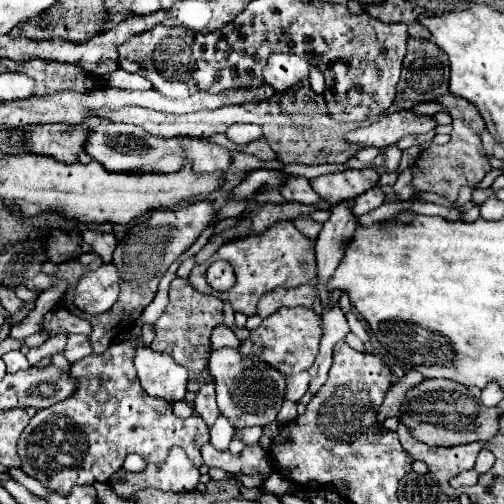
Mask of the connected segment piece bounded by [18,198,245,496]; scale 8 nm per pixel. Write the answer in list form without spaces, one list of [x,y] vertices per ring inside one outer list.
[[[232,198],[222,206],[218,206],[217,218],[168,268],[168,272],[160,280],[156,298],[152,300],[152,304],[144,308],[140,320],[136,320],[136,326],[130,330],[132,336],[126,342],[112,344],[104,354],[92,354],[78,360],[70,370],[70,374],[78,380],[78,390],[74,392],[74,396],[50,408],[38,410],[36,416],[30,418],[28,428],[24,428],[18,440],[18,452],[22,460],[20,468],[28,476],[42,482],[50,492],[66,496],[76,484],[92,486],[94,482],[108,482],[108,478],[122,468],[124,458],[132,452],[142,456],[150,464],[150,462],[164,462],[168,458],[170,448],[178,446],[184,448],[184,452],[188,454],[188,458],[196,468],[202,466],[200,448],[204,442],[206,444],[210,442],[210,432],[204,420],[200,420],[198,414],[192,414],[190,418],[182,420],[172,412],[172,404],[168,400],[148,396],[140,388],[140,382],[136,380],[132,356],[136,352],[136,340],[140,336],[142,326],[154,324],[156,318],[164,312],[168,304],[168,286],[176,278],[176,270],[181,263],[196,255],[208,243],[218,222],[237,217],[245,210],[230,209],[231,207],[235,207]]]

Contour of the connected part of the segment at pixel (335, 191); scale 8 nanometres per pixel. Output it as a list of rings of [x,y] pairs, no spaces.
[[[366,168],[366,170],[346,170],[340,174],[328,174],[320,176],[316,180],[310,180],[312,188],[330,204],[338,204],[342,200],[352,200],[366,190],[374,188],[378,184],[378,170]]]

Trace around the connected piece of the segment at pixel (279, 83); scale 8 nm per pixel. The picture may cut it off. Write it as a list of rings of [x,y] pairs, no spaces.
[[[272,54],[264,66],[264,80],[280,94],[308,74],[308,62],[296,54]]]

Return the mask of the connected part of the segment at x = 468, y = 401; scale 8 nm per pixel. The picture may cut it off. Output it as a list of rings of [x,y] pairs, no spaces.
[[[422,380],[406,392],[400,422],[410,428],[412,436],[428,446],[458,446],[478,440],[492,440],[498,432],[498,408],[486,408],[466,386],[452,380]]]

